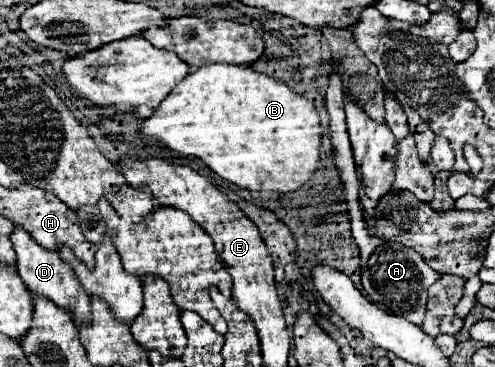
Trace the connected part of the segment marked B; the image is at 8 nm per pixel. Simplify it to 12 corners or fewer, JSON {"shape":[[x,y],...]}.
{"shape":[[250,66],[188,74],[142,134],[240,188],[318,170],[314,104]]}

